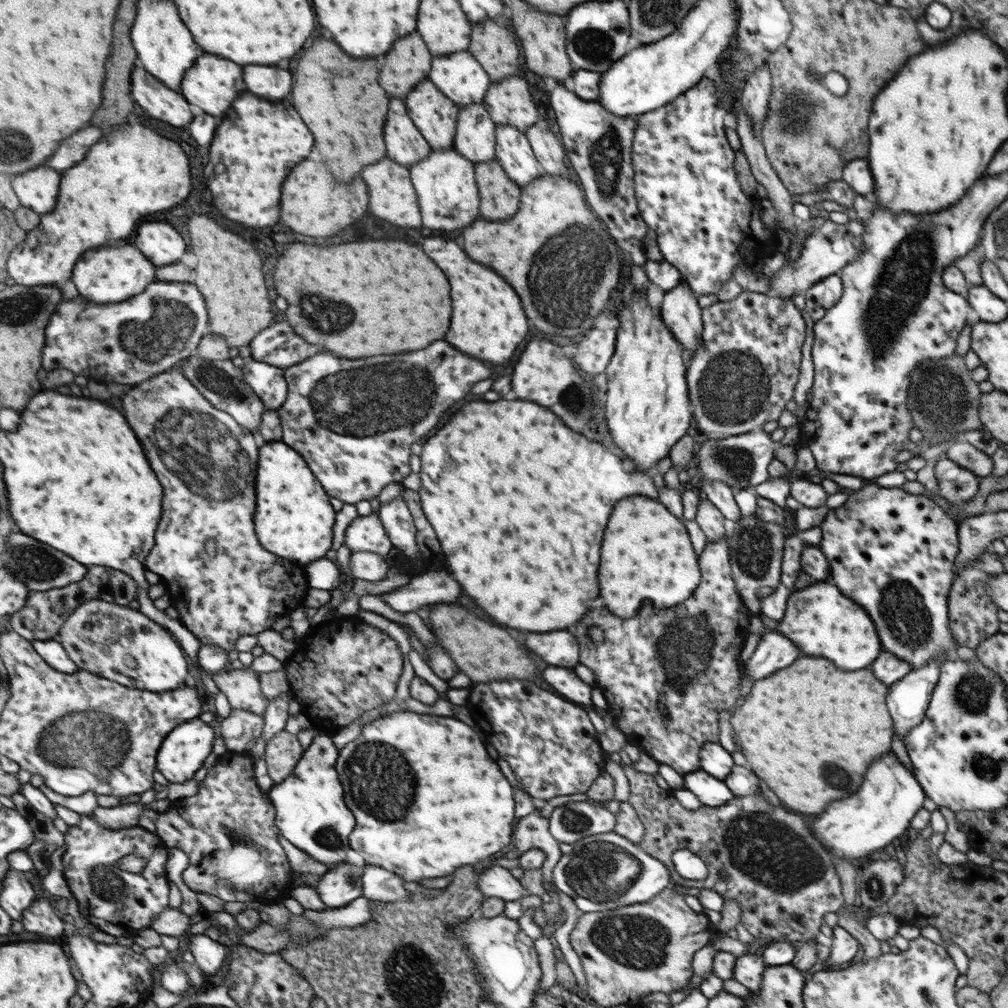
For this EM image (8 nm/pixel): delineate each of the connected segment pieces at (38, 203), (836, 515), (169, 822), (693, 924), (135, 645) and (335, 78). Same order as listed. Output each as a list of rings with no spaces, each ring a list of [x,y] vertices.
[[[39,168],[23,172],[14,178],[13,187],[25,207],[42,216],[55,210],[59,198],[61,174],[53,168]]]
[[[867,484],[858,490],[849,491],[845,502],[835,509],[829,509],[818,527],[821,529],[822,537],[817,544],[817,548],[824,553],[825,560],[829,563],[829,582],[835,584],[840,592],[845,596],[849,596],[853,602],[861,604],[861,608],[865,608],[865,612],[869,612],[869,616],[873,616],[873,624],[877,624],[877,636],[881,636],[881,644],[885,644],[887,652],[891,652],[891,654],[895,654],[895,657],[904,660],[911,671],[923,668],[925,662],[931,662],[937,655],[944,655],[949,652],[953,656],[953,650],[957,647],[957,644],[955,637],[951,636],[949,632],[947,599],[955,576],[954,564],[959,552],[959,531],[957,522],[951,516],[923,494],[913,495],[903,491],[900,487],[884,488],[876,484]]]
[[[230,752],[199,782],[195,795],[173,801],[167,813],[158,814],[154,821],[157,834],[169,847],[179,848],[189,856],[189,865],[182,875],[192,891],[212,894],[227,902],[258,900],[277,904],[278,900],[285,901],[289,897],[291,884],[297,875],[291,870],[287,854],[279,842],[281,831],[276,823],[276,806],[261,796],[263,792],[256,779],[255,759],[248,754]]]
[[[665,887],[647,902],[617,907],[599,912],[578,913],[570,931],[569,942],[579,958],[586,982],[586,993],[592,1003],[604,1007],[634,1005],[651,992],[668,995],[684,988],[691,978],[691,956],[709,942],[711,930],[703,914],[689,910],[672,887]]]
[[[99,599],[87,601],[65,621],[59,639],[80,670],[128,688],[151,692],[173,691],[186,684],[187,676],[193,676],[185,652],[171,632],[141,614],[139,609]]]
[[[317,40],[301,58],[295,74],[293,104],[317,136],[317,150],[325,156],[339,182],[351,182],[357,172],[385,156],[381,126],[387,114],[387,96],[377,86],[373,60],[351,58],[333,40]]]

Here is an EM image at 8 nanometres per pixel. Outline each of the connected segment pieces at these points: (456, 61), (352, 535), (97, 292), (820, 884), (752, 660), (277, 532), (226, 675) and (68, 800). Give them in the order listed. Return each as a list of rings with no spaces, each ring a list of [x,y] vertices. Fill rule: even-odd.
[[[470,52],[436,56],[428,77],[458,107],[483,103],[491,84],[487,73]]]
[[[376,497],[368,500],[371,513],[367,516],[358,516],[345,530],[344,542],[349,545],[352,552],[370,552],[381,557],[391,550],[387,530],[377,518],[380,502]]]
[[[133,246],[103,248],[103,250],[85,252],[85,256],[81,258],[81,264],[77,264],[73,282],[85,298],[93,302],[109,304],[109,302],[123,302],[123,300],[129,300],[133,294],[145,292],[145,288],[155,282],[155,272],[157,272],[157,266],[145,254],[141,254],[141,250]]]
[[[631,765],[623,768],[629,786],[626,802],[633,808],[644,828],[640,842],[635,845],[665,866],[672,884],[685,888],[714,890],[724,901],[734,900],[740,908],[739,922],[753,938],[773,938],[775,941],[801,944],[815,939],[819,934],[824,914],[836,913],[841,909],[843,897],[832,857],[822,844],[819,844],[819,840],[809,834],[799,816],[789,814],[779,806],[769,806],[761,794],[734,796],[725,805],[702,805],[697,810],[689,811],[675,800],[675,790],[660,788],[651,774],[637,773]],[[681,849],[689,850],[705,863],[708,873],[703,880],[686,880],[677,874],[670,856],[672,852]],[[723,874],[727,875],[725,880],[721,880]]]
[[[763,632],[759,641],[745,662],[745,675],[749,680],[759,680],[775,670],[789,666],[799,656],[797,646],[779,632]]]
[[[285,441],[268,442],[261,447],[261,464],[259,464],[259,480],[257,480],[257,534],[261,536],[261,544],[269,548],[273,554],[283,556],[289,560],[297,560],[299,564],[307,566],[316,560],[325,559],[327,552],[333,546],[333,526],[338,511],[329,502],[329,496],[321,482],[317,480],[316,473],[307,466],[300,452]]]
[[[245,667],[243,670],[212,674],[211,680],[227,696],[232,709],[264,716],[271,701],[263,696],[260,676],[259,672]]]
[[[32,775],[31,783],[40,788],[55,805],[65,806],[65,808],[69,808],[69,810],[73,810],[73,812],[77,812],[80,815],[92,815],[97,808],[100,808],[95,791],[89,791],[76,797],[65,796],[55,792],[55,788],[49,788],[44,776],[41,775]]]

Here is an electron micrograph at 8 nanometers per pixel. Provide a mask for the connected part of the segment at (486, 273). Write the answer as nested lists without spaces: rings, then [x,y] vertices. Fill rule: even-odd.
[[[425,238],[423,248],[433,260],[437,260],[437,266],[449,276],[449,284],[453,284],[453,328],[445,332],[445,340],[449,340],[459,352],[491,364],[503,364],[511,358],[511,352],[529,330],[515,292],[487,266],[469,260],[453,240]]]

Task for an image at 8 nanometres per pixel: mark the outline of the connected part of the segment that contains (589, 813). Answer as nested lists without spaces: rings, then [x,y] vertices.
[[[586,801],[553,808],[547,820],[551,836],[558,842],[571,844],[585,836],[611,831],[615,816],[602,806]]]

